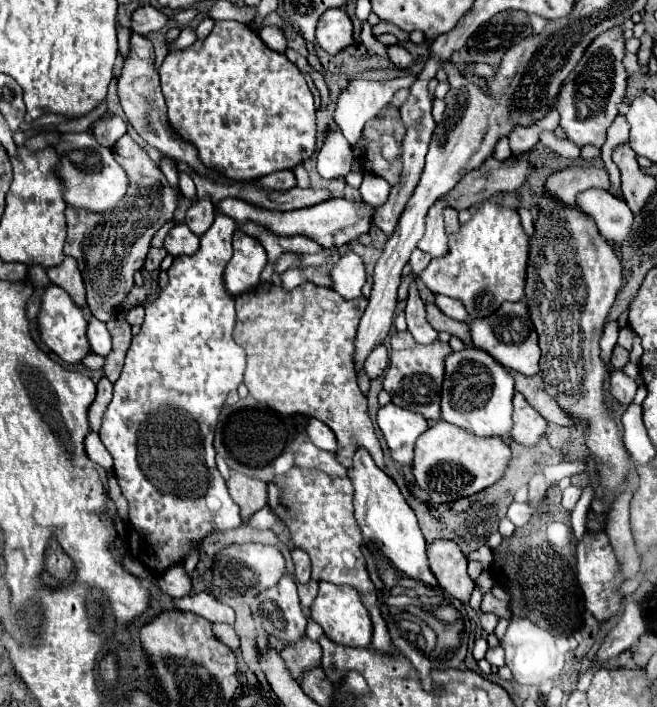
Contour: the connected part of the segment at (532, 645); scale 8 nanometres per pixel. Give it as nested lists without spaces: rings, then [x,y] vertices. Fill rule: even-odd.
[[[511,618],[507,634],[501,640],[501,646],[503,646],[505,656],[507,656],[507,666],[511,668],[513,678],[519,684],[539,684],[543,680],[557,678],[563,672],[565,656],[559,652],[555,638],[547,630],[535,626],[527,618]]]

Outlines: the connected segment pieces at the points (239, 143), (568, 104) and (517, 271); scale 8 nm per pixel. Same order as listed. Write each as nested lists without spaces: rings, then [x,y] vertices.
[[[217,20],[205,40],[181,52],[169,52],[159,68],[161,90],[169,108],[169,122],[181,138],[191,142],[205,166],[227,178],[245,182],[279,170],[293,170],[315,154],[315,104],[299,68],[279,52],[269,50],[247,24]]]
[[[607,30],[605,34],[599,34],[589,48],[585,50],[583,58],[577,62],[569,78],[565,80],[561,92],[557,110],[561,114],[561,128],[569,140],[573,140],[579,148],[585,144],[603,146],[607,140],[607,128],[615,120],[617,106],[623,102],[625,88],[627,88],[627,70],[623,66],[625,58],[625,36],[623,30],[613,34],[613,30]]]
[[[483,202],[457,234],[449,234],[449,252],[433,258],[421,272],[421,280],[435,292],[457,298],[465,304],[471,318],[493,314],[503,302],[523,298],[529,238],[523,232],[517,210]]]

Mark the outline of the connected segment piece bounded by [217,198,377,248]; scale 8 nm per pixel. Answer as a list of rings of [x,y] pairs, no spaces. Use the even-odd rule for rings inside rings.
[[[225,198],[219,202],[217,210],[221,214],[227,214],[229,218],[235,220],[237,228],[241,228],[245,222],[255,222],[263,228],[269,228],[273,234],[279,236],[295,236],[295,234],[303,234],[315,242],[319,242],[325,248],[335,248],[335,246],[343,246],[347,242],[359,240],[365,234],[369,234],[369,228],[373,224],[373,214],[375,214],[375,206],[361,202],[351,202],[345,198],[331,198],[325,200],[317,206],[309,206],[305,210],[293,210],[293,212],[273,212],[273,210],[265,210],[259,206],[253,206],[249,202],[243,202],[239,198]]]

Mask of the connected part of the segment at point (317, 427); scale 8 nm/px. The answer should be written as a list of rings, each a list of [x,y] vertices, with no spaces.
[[[310,418],[306,427],[306,433],[311,442],[321,448],[321,450],[329,450],[329,452],[335,452],[337,450],[337,442],[335,442],[335,434],[329,426],[325,426],[323,422],[315,418]]]

